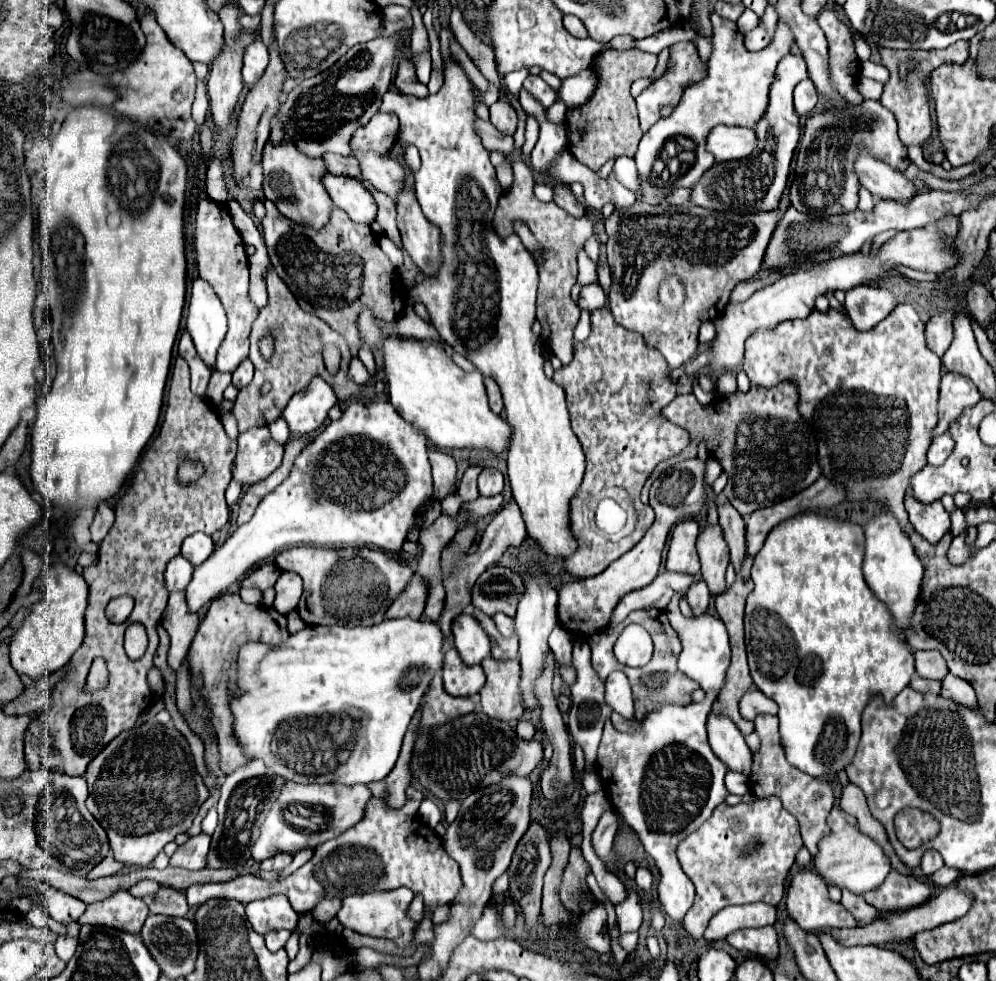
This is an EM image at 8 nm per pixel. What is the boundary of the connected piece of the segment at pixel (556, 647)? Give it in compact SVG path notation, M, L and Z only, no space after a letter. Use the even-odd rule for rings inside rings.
M557 622L557 628L551 632L549 646L557 664L571 664L571 634L561 622Z

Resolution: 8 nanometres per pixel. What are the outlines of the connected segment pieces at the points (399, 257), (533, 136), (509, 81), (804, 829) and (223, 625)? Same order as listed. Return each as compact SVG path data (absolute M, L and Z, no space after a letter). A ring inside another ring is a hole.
M381 236L379 238L379 246L389 256L389 260L395 264L395 268L403 266L403 252L401 252L401 248L393 240L389 240L387 236Z
M527 118L527 130L525 130L525 138L527 138L527 140L525 140L525 146L521 148L521 154L523 154L525 158L531 154L535 142L537 142L537 134L539 134L539 124L537 124L535 120Z
M515 70L515 72L507 74L507 76L503 78L503 82L505 82L505 86L507 86L513 94L519 94L519 90L521 90L523 80L527 78L527 74L529 74L529 70Z
M761 714L755 720L755 732L761 738L761 748L759 752L753 756L753 772L749 778L749 788L753 790L753 794L757 794L757 798L767 798L767 796L777 796L783 802L783 808L789 810L801 826L801 836L803 842L807 846L807 850L811 854L817 852L817 842L827 836L827 822L825 818L829 816L835 796L833 790L829 786L829 782L825 784L823 780L811 778L805 772L797 770L795 766L791 766L783 754L781 748L781 740L779 740L779 718L777 716L769 716L769 714Z
M223 594L215 598L207 610L205 620L199 624L199 632L187 654L187 664L191 678L195 680L195 676L199 676L201 680L199 696L203 696L207 702L211 724L215 726L219 738L219 754L221 754L219 766L227 774L249 762L247 756L243 754L243 746L233 736L233 714L227 696L227 672L233 664L237 664L237 652L245 642L265 642L275 646L279 642L285 642L287 636L289 632L283 614L277 614L273 608L267 606L245 604L239 594Z

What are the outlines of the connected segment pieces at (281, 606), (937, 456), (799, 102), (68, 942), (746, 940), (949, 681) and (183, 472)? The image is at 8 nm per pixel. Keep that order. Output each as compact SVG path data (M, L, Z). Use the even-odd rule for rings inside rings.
M281 572L279 580L275 584L275 590L277 590L275 604L273 604L275 610L289 614L291 610L295 610L299 598L301 598L301 592L303 592L301 576L295 572Z
M945 432L941 436L935 436L933 442L931 442L931 446L929 446L929 452L927 452L927 462L935 464L935 466L943 464L943 460L951 454L953 446L955 446L955 442L951 440L949 432Z
M803 80L801 84L795 86L793 104L795 104L795 112L799 116L809 114L815 108L815 104L817 104L817 90L815 90L815 84L811 80Z
M61 936L57 946L55 946L55 950L57 950L57 956L63 962L69 962L71 956L75 954L75 950L77 950L77 938L73 938L73 936Z
M773 926L749 928L749 930L743 928L743 930L727 936L727 942L737 950L745 950L745 952L759 956L759 958L765 958L765 960L775 960L779 956L777 932Z
M947 674L947 678L943 680L941 696L949 698L955 704L965 706L969 710L979 710L979 704L977 704L977 698L975 698L975 690L971 688L971 684L961 680L961 678L957 678L957 676L953 676L953 674Z
M183 460L179 464L179 482L181 484L191 484L193 480L197 480L203 474L203 466L197 460Z

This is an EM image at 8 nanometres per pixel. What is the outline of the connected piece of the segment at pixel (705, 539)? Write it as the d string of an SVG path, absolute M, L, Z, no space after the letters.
M719 526L703 528L697 540L697 552L701 558L701 576L707 580L711 594L723 594L727 590L725 570L729 564L729 552Z

